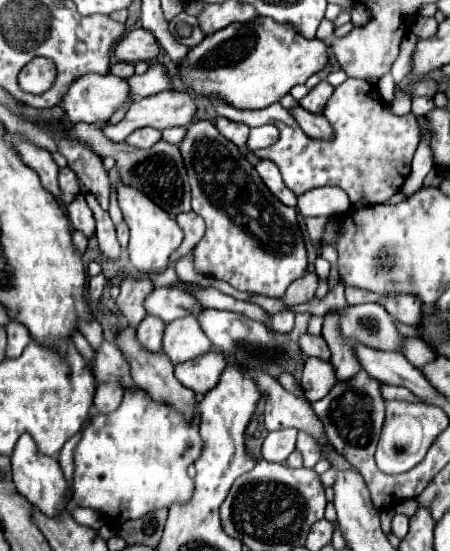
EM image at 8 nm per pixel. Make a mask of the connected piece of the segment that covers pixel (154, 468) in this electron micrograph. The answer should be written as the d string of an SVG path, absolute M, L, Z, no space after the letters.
M126 390L122 406L114 414L94 414L92 420L82 430L82 438L74 448L74 504L94 508L116 524L140 518L152 510L170 506L174 502L188 502L194 490L194 482L188 476L188 466L194 464L204 448L198 432L200 410L196 406L194 416L188 420L172 406L154 402L142 390Z

